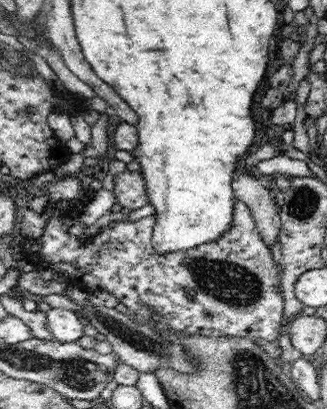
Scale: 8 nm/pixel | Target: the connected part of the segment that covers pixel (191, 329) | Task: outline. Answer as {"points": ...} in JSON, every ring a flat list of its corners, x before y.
{"points":[[65,177,63,179,58,179,54,183,51,183,50,185,45,187,44,190,42,191,42,193,46,194,47,199,49,199,50,207,53,205,53,207,51,207,51,212,53,213,53,217,51,217,51,219,49,219,49,221,47,221,47,225,45,225,45,231,43,231,43,235,41,235,41,237,39,238,39,239,41,239,41,249,39,249,39,251,37,251,37,254,35,254,35,255,30,254,27,257,30,260,31,265,39,266,40,269,42,269,42,268,51,269,51,271,53,273,55,273,56,276,59,274,63,274,63,276,66,277,67,282,69,281,70,283,74,284,76,287,79,287,79,288,86,287,86,289,89,290,91,293,93,293,93,292,97,293,100,291,107,291,107,293,113,293,113,295,115,295,115,299,117,299,117,301,119,301,119,303,123,303,123,305,126,305,126,307,128,309,133,311,133,313,136,313,136,315,140,315,140,317,142,317,142,319,145,319,145,317,146,317,146,319,149,319,149,317,153,317,153,311,154,311,154,317,158,317,158,321,153,321,153,322,163,323,164,325,166,325,166,327,171,327,175,330,184,331,184,332,188,332,188,333,199,333,201,336,213,336,213,337,219,337,219,338,231,336,231,337,249,338,249,339,261,338,267,342,272,342,272,341,278,340,278,337,279,337,280,332,281,332,281,320,283,319,283,316,284,316,284,296,282,295,281,292,279,292,279,284,282,283,282,267,277,265,277,263,275,263,275,261,273,260,273,257,271,256,270,247,268,247,268,244,263,240,263,237,258,233,258,230,257,230,257,227,255,224,255,220,253,220,253,215,251,214,251,210,249,210,249,207,247,207,247,205,245,205,245,203,242,203,241,201,238,201,238,200,235,202,235,211,233,211,233,227,229,227,229,231,227,231,227,233,225,233,225,235,223,235,223,237,219,237,219,239,217,239,217,241,213,241,213,243,205,243,205,245,201,245,201,246,195,247,195,248,189,248,188,250,177,250,176,252,167,252,166,254,159,254,159,252,157,252,157,250,153,249,153,245,152,245,152,236,153,236,153,231,154,231,154,228,156,225,156,217,153,217,153,216,143,217,143,219,139,219,139,221,133,221,133,223,130,223,127,221,113,221,112,223,109,223,109,225,107,225,107,227,104,227,103,231,100,231,95,237,91,237,87,242,86,241,80,241,80,239,78,239,78,237,75,237,75,235,70,235,67,232,68,226,65,224,65,219,63,219,63,215,67,215,67,211,64,211,63,209,59,209,59,207,55,207,55,205,59,205,59,202,67,200,69,202,69,205,72,205,74,207,78,207,81,210,82,207,84,205,86,205,88,202,90,202,90,200,93,198,93,194,95,193,95,191,90,190,89,187,85,187,85,185,81,185,81,181,78,178]]}

